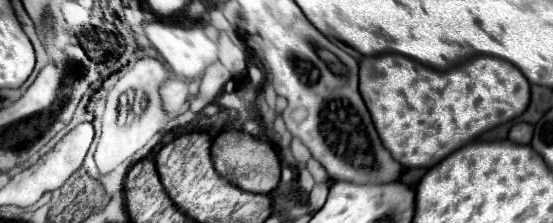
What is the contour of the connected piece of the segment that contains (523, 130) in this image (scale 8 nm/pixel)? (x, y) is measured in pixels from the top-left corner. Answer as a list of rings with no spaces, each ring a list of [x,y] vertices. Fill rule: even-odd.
[[[518,122],[510,128],[508,132],[508,140],[516,142],[516,144],[530,144],[532,140],[532,134],[534,134],[534,128],[532,124],[526,124],[526,122]]]

